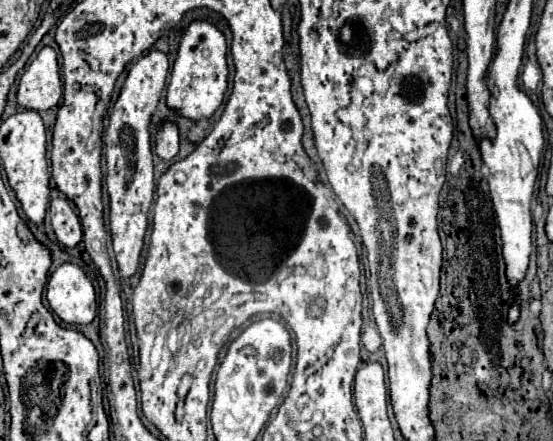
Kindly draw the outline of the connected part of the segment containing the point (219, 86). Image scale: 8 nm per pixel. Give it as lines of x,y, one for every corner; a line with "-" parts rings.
194,21
184,31
178,47
176,61
172,65
170,83
166,91
166,105
180,117
200,121
208,119
224,101
228,87
228,65
226,65
226,39
208,21

